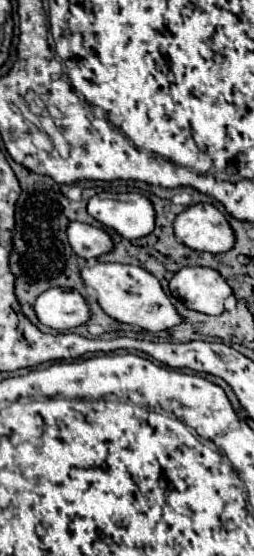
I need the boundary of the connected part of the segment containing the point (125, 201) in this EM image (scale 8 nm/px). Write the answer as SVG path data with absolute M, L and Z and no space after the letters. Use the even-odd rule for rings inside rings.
M97 193L89 199L87 211L93 219L129 241L149 235L155 227L153 205L139 193Z

